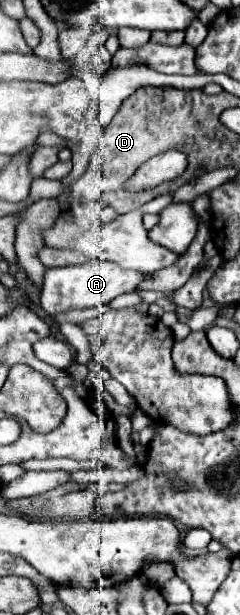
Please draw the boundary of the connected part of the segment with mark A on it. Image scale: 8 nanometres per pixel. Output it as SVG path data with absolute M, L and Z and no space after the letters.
M92 259L82 265L46 269L44 281L42 281L40 307L46 315L56 315L56 313L62 313L68 309L86 309L86 307L108 305L114 297L136 289L146 277L150 277L150 275L140 273L140 271L126 271L118 263L102 261L102 259Z

